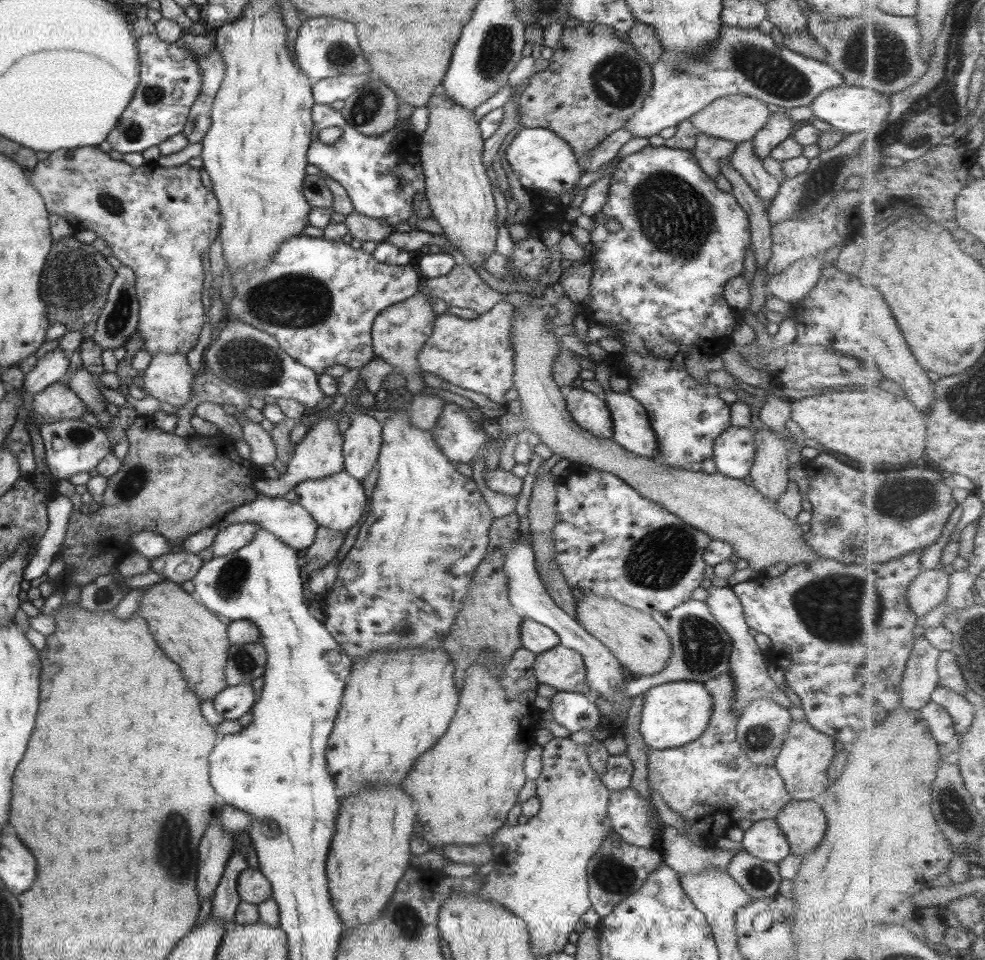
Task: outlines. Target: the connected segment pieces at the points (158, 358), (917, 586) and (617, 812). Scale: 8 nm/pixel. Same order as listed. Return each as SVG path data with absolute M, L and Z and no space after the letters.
M155 353L142 370L143 377L138 387L159 402L167 402L179 409L191 398L194 380L185 355L179 353Z
M926 569L911 583L907 602L911 612L925 617L931 610L944 605L950 593L950 574L939 569Z
M631 786L608 790L607 814L610 828L623 842L639 848L656 848L650 816L656 814L652 801L640 797Z

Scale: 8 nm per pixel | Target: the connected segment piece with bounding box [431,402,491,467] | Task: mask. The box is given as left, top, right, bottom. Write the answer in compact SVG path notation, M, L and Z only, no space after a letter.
M448 402L444 404L431 434L450 463L461 462L469 467L475 461L473 456L483 455L485 442L491 440L486 437L481 425L475 427L471 423L466 411Z

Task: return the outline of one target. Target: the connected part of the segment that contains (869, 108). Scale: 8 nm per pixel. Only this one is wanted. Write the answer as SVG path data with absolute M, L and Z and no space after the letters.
M843 84L823 90L808 104L808 107L814 119L831 125L833 130L841 134L849 135L859 131L877 131L881 128L890 116L892 107L890 97L875 89L867 90Z

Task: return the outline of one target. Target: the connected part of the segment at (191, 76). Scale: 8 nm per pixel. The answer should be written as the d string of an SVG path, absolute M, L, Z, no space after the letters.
M147 18L133 20L131 30L136 38L139 84L117 125L106 137L110 147L121 154L141 153L149 146L157 146L167 138L182 133L189 107L201 90L200 69L187 44L178 48L175 42L159 40L154 24Z

